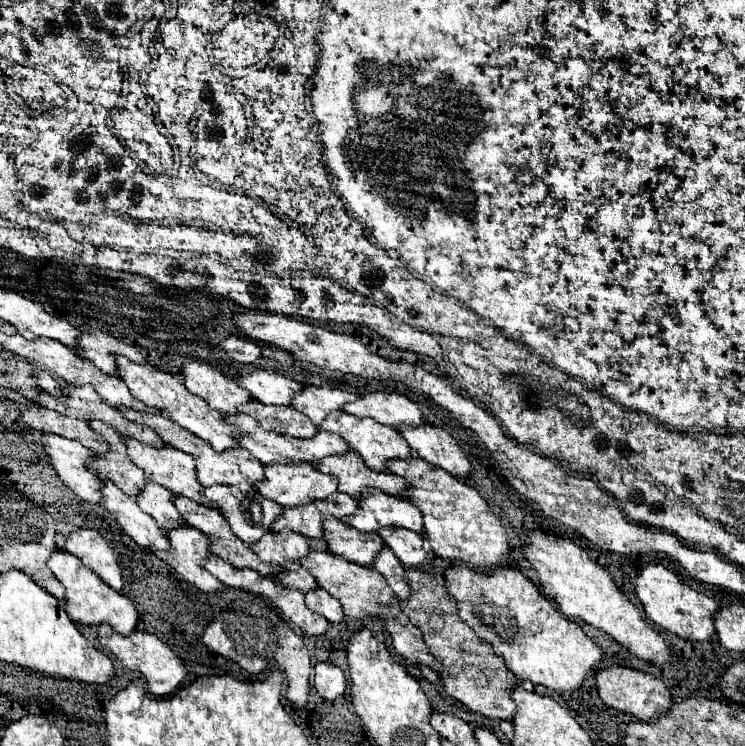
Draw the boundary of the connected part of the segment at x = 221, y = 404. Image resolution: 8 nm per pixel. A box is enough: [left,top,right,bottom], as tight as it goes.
[180,361,252,415]

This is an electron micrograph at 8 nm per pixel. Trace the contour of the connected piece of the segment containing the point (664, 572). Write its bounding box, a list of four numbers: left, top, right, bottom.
[636,563,718,641]

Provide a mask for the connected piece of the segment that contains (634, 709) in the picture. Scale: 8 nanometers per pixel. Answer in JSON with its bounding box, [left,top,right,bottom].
[596,665,672,721]

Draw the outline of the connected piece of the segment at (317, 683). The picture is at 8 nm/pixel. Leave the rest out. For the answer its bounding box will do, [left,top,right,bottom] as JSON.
[314,663,346,701]

